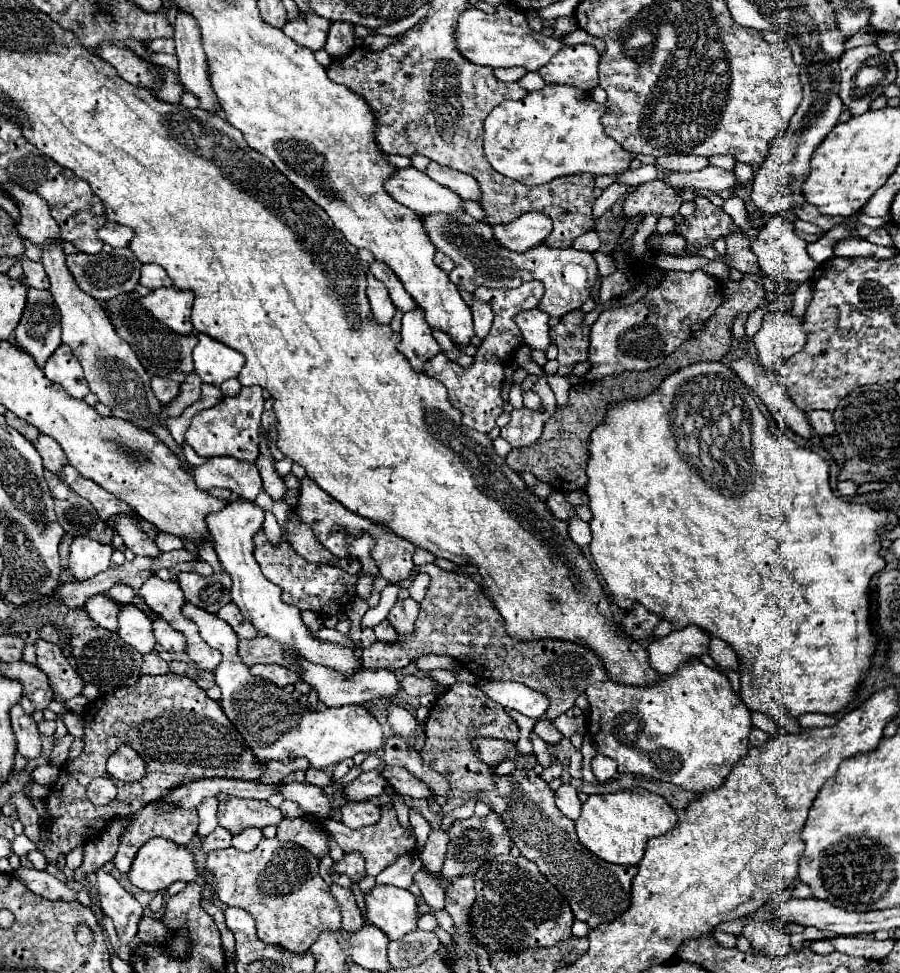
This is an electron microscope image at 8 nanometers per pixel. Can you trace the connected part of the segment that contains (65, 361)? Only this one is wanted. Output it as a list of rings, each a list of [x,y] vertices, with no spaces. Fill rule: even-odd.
[[[64,343],[48,357],[44,373],[52,383],[62,385],[74,399],[84,399],[90,393],[80,361],[74,357],[72,349]]]

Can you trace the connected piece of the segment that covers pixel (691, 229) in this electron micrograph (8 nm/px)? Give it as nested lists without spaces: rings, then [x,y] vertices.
[[[704,195],[694,197],[696,211],[684,217],[684,223],[678,223],[672,233],[686,239],[686,251],[694,253],[702,247],[712,245],[716,239],[726,239],[730,233],[744,233],[722,207],[712,205]]]

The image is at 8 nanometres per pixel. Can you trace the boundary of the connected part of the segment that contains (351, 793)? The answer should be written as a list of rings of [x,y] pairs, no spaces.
[[[378,769],[366,771],[344,787],[344,797],[348,801],[366,801],[366,799],[382,795],[384,785],[386,785],[386,779],[382,779],[382,775],[378,775]]]

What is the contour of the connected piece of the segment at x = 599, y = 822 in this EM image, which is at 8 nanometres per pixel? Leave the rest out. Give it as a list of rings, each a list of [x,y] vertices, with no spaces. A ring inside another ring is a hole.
[[[616,791],[616,793],[588,797],[588,801],[582,805],[582,815],[576,819],[576,833],[580,843],[602,861],[608,861],[614,865],[638,865],[642,861],[648,839],[666,835],[676,825],[678,825],[676,811],[658,795],[652,795],[648,791]]]

